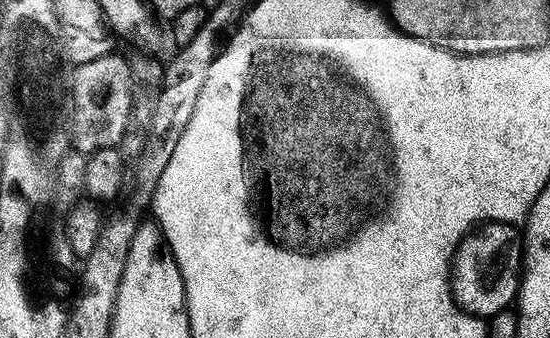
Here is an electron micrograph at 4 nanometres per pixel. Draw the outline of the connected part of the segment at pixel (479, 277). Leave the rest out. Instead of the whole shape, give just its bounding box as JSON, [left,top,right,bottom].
[451,223,523,320]

